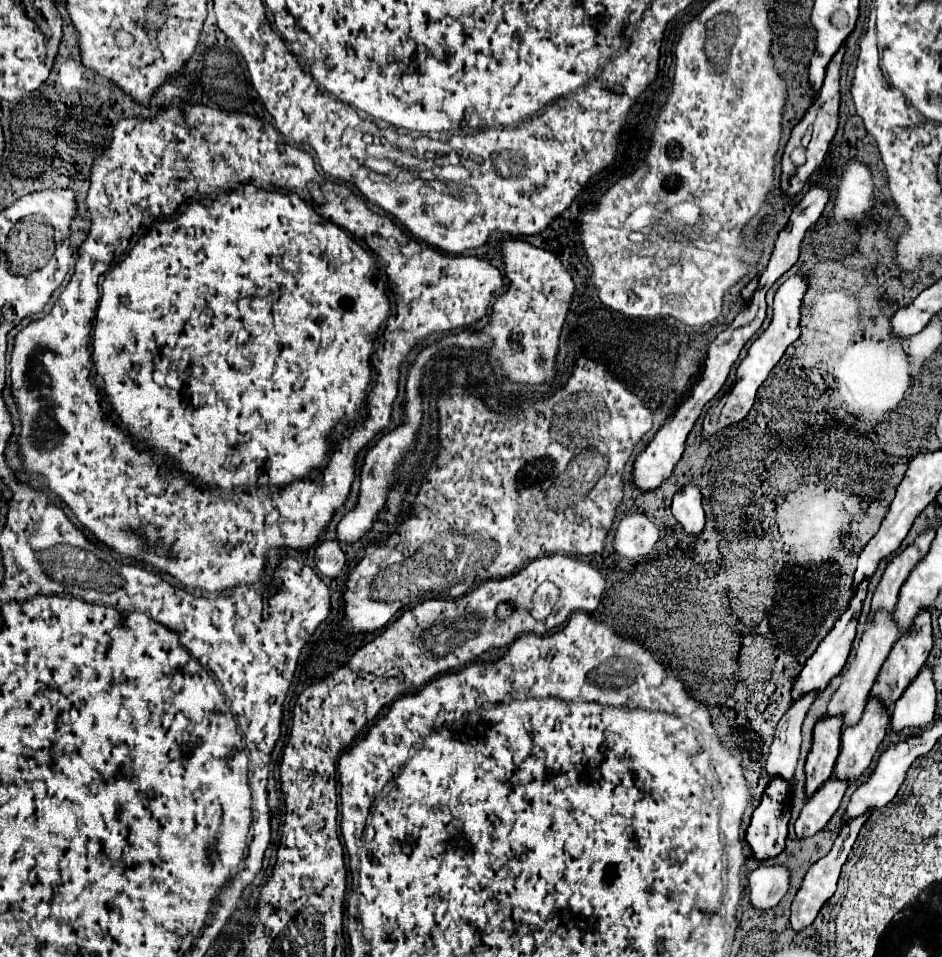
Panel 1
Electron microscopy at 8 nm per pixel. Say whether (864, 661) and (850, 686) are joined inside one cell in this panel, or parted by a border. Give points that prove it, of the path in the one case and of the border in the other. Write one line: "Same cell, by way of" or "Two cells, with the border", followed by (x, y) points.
Same cell, by way of (857, 674)

